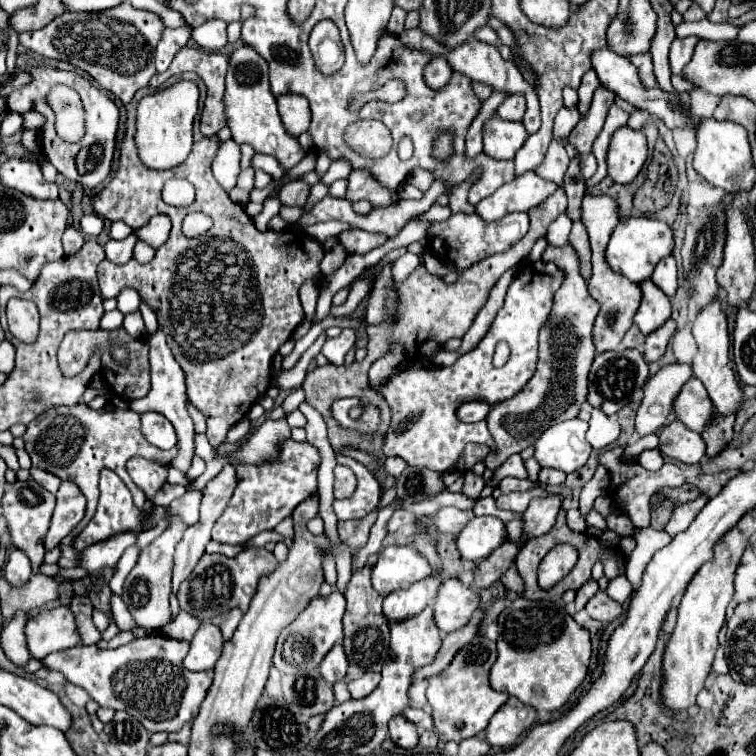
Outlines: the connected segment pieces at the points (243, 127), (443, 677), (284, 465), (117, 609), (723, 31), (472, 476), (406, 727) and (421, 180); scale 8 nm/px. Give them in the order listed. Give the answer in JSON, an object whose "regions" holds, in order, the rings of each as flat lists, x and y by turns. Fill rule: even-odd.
{"regions":[[[243,46,235,50,229,58,229,70,227,70,227,82,225,82,225,114,227,114,227,126,233,132,233,140,237,144,249,144,255,152,269,154,277,158,279,166,283,170,291,170,295,164,299,164,305,156,305,150,301,148,299,140,291,134,287,134,279,112,277,112,277,98,273,96,269,88,269,72,267,62,251,48]],[[475,636,467,646,463,646,453,662,435,678,429,678,427,698,433,706,433,722,435,732,441,742,461,742,465,738,477,736,483,732,491,720,491,716,507,702,505,692,495,692,489,684,491,666,497,660,497,646,487,636]],[[287,438,279,444,277,456,261,464,233,464,237,472,235,494,219,516,213,528,213,540,223,544,245,544,263,530,273,530,285,516,291,516,295,506,317,490,319,454,309,442]],[[117,594,111,596,111,614,113,614,113,620,119,626,119,630,131,630,133,628,135,622,133,622,123,598,117,596]],[[703,18,699,22,681,22,675,28,675,32,679,38,693,34,711,42,719,42,719,40,735,40,739,28,733,24,713,24,707,18]],[[467,470,465,472,465,486,463,486,463,492,467,494,467,496,477,496,481,490,483,490,483,486,485,486,485,480,483,480,483,476,479,476,479,474,475,474,473,470]],[[401,714,391,718,389,722,389,736,401,748,413,748,417,744,417,730,411,722,407,722]],[[413,170,407,180,411,184,415,184,421,192,427,192,431,188,431,184,433,184,433,178,431,178,431,174,427,174,427,170]]]}

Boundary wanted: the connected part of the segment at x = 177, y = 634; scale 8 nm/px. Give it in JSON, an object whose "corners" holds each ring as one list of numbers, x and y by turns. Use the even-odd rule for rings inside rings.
{"corners":[[179,612,177,614,177,618,175,620,171,620,163,630,161,630,161,634,165,634,165,636,171,636,171,638,177,638,177,640,191,640,193,638,193,634,195,634,195,630,199,628,199,620,195,618,195,616,191,616,191,614,187,614,187,612]]}

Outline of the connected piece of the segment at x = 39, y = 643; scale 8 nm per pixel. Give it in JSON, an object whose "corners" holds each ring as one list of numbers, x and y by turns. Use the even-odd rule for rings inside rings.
{"corners":[[69,606,43,610,29,618,25,626,27,648,35,660,43,660,51,652,59,652,79,644,75,618]]}

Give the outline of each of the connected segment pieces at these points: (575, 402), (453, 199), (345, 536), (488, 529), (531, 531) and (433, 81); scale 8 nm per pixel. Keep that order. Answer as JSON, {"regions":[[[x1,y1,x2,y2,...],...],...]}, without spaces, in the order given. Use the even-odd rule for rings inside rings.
{"regions":[[[569,244,561,248,547,246,543,260,555,262,559,268,563,268,567,278,557,290,551,316,539,334,539,364,537,372,523,388,523,398,517,394,511,400,495,404,487,414,489,432,495,440,495,452,491,450,485,458,485,466,491,470,497,470,511,454,519,454,523,448,533,446,537,432,547,430,547,426,553,426,555,422,575,418,587,396,587,372,595,358,591,330,599,312,599,304,589,296,587,284,579,274,575,250]],[[480,169,478,171,474,172,472,176,470,177,471,179,467,179,464,182,462,182,460,185,455,187,449,195,449,208,451,209,451,212,454,213,459,213,463,212,466,214,472,214,475,212,475,206,469,204,468,202,468,192,470,187,472,186,473,182,479,178,481,174]],[[379,508,371,510,365,518,359,520,347,520,347,522,337,522,337,532,339,538,349,546,349,548,361,548,365,546,367,538,369,538,369,528,375,524,377,520,377,512]],[[475,516,457,536,457,550,463,558,479,562,503,544,507,536,505,524,495,516]],[[549,494,545,498,531,500,527,512,523,514,523,536,531,538,545,534,545,530,555,524,557,512,561,510,561,502,561,494]],[[437,56,433,58,425,70,423,70,423,82,429,86,429,88,443,88,447,84,447,80,451,78,451,68,447,66,447,60,445,56]]]}

